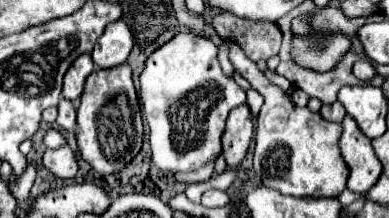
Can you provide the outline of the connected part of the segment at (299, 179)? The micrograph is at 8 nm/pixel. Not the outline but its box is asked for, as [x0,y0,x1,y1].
[223,39,349,197]

